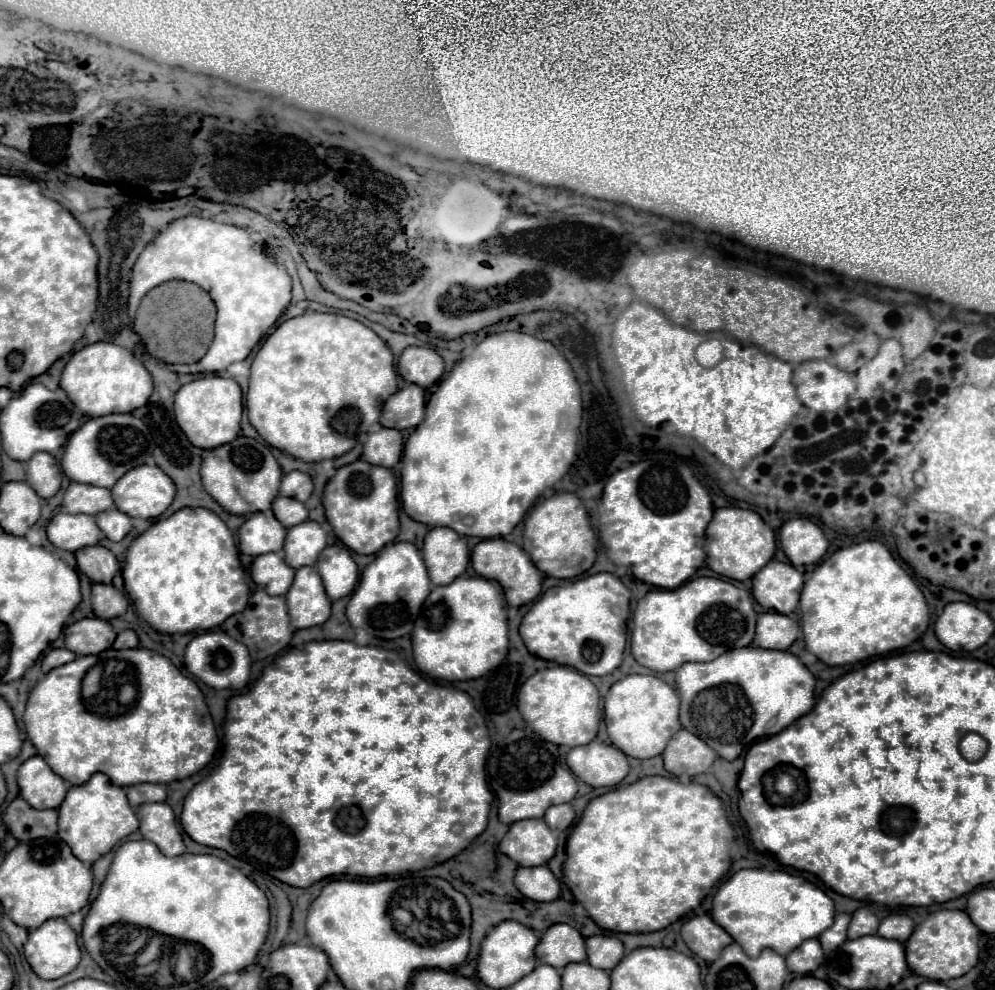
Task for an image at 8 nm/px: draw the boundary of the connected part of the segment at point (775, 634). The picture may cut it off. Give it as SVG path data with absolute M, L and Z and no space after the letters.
M763 612L757 618L757 632L753 644L757 648L771 650L787 650L799 636L799 622L779 614L779 612Z

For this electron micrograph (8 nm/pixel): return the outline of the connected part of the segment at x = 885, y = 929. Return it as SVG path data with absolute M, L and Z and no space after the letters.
M889 914L887 918L881 920L881 926L879 926L879 936L883 938L889 938L889 940L897 940L901 944L907 942L909 934L913 932L913 920L909 916L903 916L903 914Z

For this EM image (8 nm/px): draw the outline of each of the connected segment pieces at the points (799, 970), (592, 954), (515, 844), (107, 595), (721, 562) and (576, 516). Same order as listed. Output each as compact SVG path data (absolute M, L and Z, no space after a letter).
M817 938L805 940L797 950L787 956L787 968L793 974L811 974L823 962L823 950Z
M589 936L587 938L587 962L601 970L613 970L625 956L625 946L615 936Z
M521 820L509 826L499 850L519 866L543 866L557 850L557 838L543 820Z
M93 584L93 592L91 592L91 606L97 618L103 620L111 620L115 616L123 616L127 612L127 598L115 590L109 584Z
M717 508L713 520L707 526L707 566L731 580L749 582L751 576L765 566L775 554L775 532L763 522L763 518L745 508Z
M561 492L537 502L525 518L523 550L529 554L533 564L547 576L575 578L585 574L593 566L597 554L595 554L595 532L591 528L581 498L573 492Z

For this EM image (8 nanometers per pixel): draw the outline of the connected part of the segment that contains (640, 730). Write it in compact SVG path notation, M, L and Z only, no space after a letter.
M629 674L615 682L605 696L605 724L611 742L631 758L653 758L663 754L669 738L681 730L679 696L673 686L657 676Z

